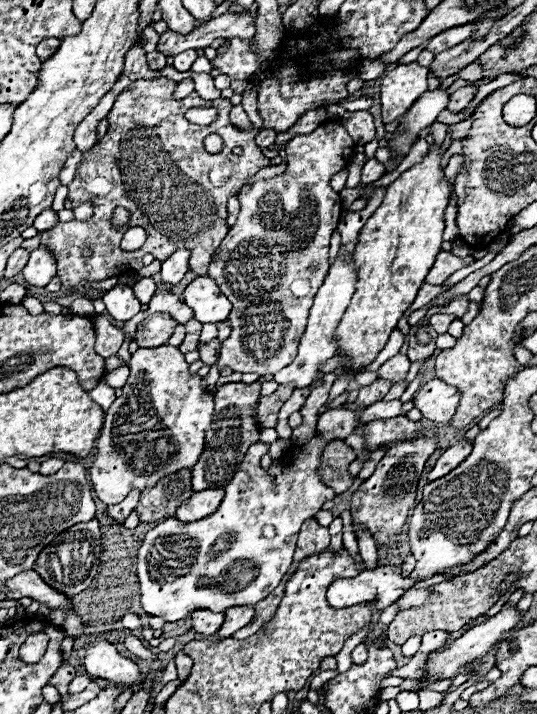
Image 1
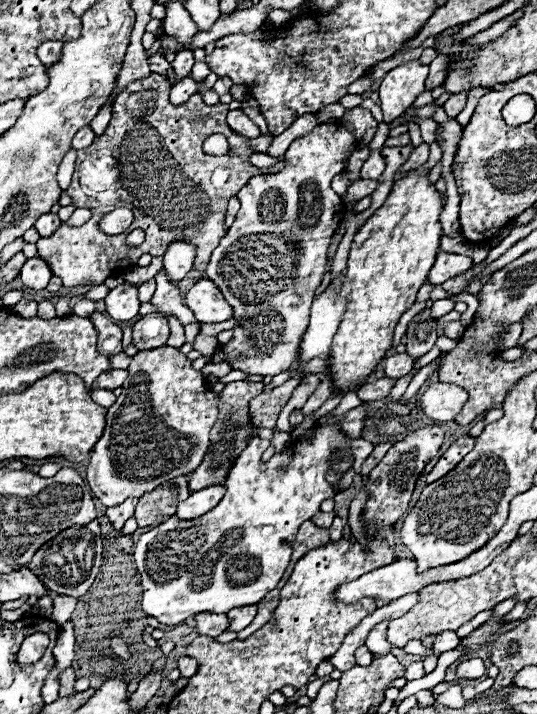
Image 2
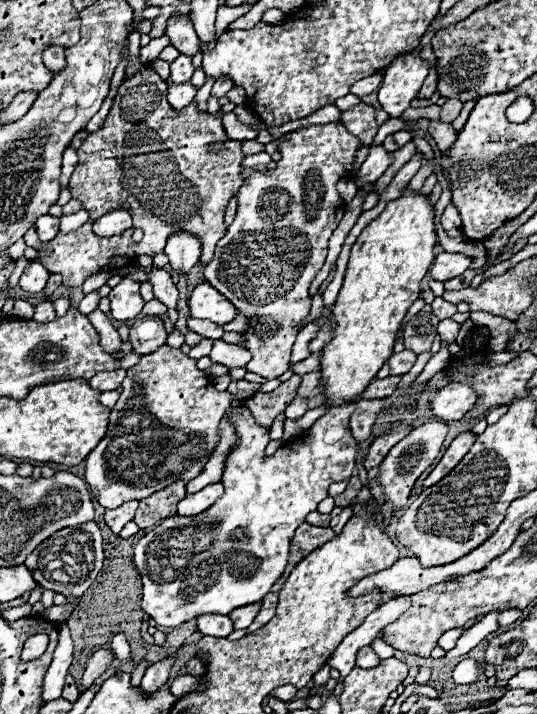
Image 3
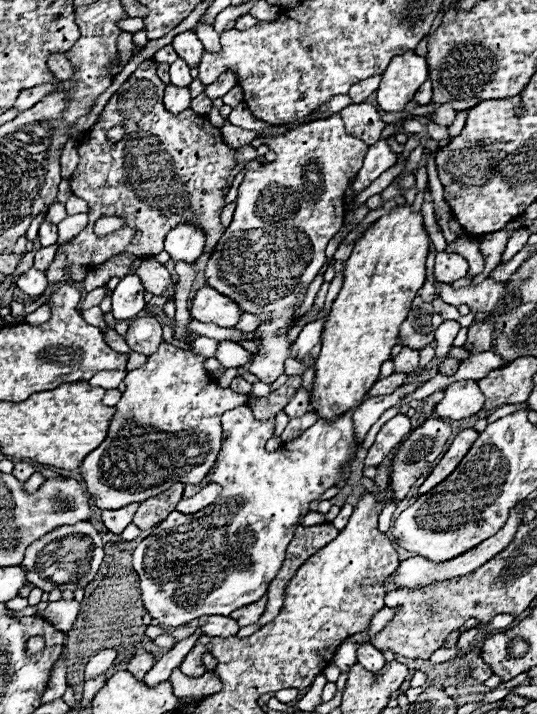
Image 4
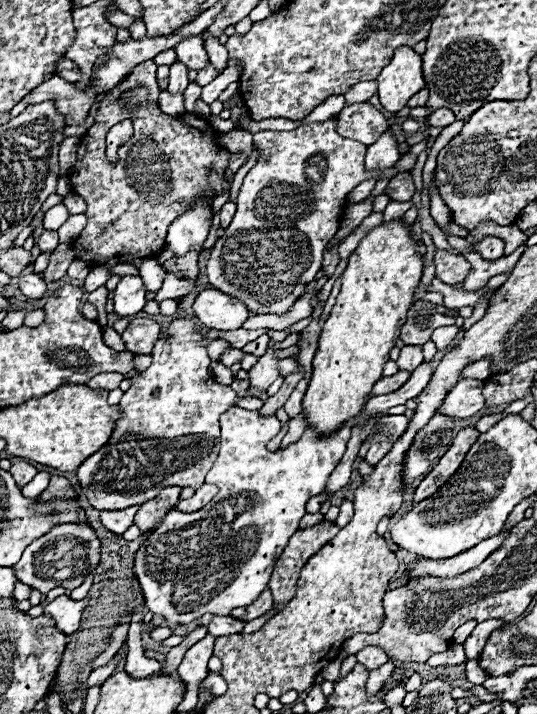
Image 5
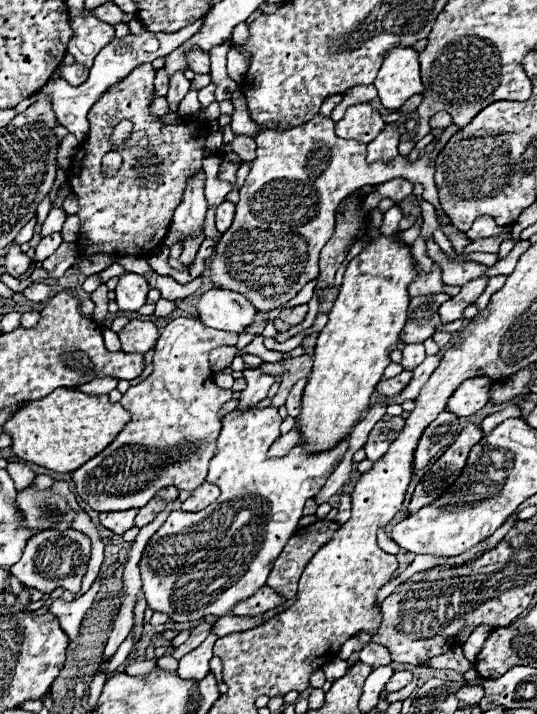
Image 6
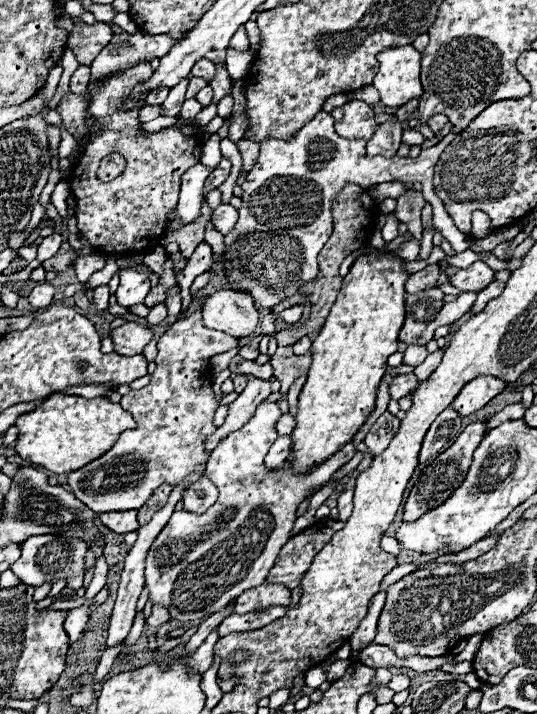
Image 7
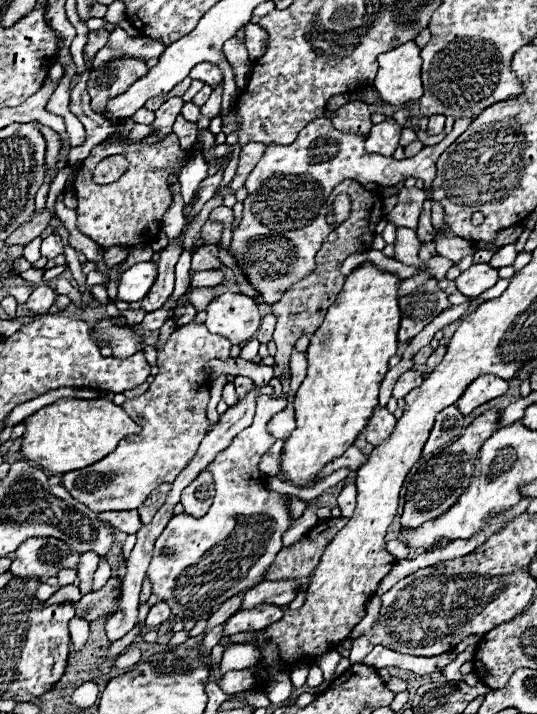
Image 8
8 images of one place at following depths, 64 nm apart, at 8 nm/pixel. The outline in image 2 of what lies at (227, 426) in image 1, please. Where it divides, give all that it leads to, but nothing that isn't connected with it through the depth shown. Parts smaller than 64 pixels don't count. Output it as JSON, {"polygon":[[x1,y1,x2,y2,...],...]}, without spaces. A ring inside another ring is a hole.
{"polygon":[[230,382,226,384,226,388,220,392,222,396,222,408,220,408,220,416,218,422,214,424,212,432,210,432,210,452,208,456,204,456,202,466,198,466,198,470,190,476,190,492,198,492,210,484,222,484,228,476,228,470,232,466,232,462,236,460,238,452,242,452,248,444,248,432,250,432,250,416,248,416,248,402,264,392,264,384,262,382]]}

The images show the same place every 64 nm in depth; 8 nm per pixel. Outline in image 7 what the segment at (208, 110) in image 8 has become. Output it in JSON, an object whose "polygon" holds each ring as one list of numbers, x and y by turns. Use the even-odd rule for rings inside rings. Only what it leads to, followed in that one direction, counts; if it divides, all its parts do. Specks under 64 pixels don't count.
{"polygon":[[218,64,216,66,216,78,210,82,210,86,214,88,214,96,212,96,212,104,218,104,226,94,228,94,228,88,230,88,230,80,228,80,228,74,226,70]]}

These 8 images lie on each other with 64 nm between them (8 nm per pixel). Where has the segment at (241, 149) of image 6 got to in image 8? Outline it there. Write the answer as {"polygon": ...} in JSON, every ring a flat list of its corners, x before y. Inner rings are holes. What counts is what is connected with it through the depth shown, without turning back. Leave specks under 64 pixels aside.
{"polygon":[[250,142,250,144,246,144,246,146,242,148,236,176,234,176,234,180,230,182,230,190,232,190,232,194,244,186,244,182,246,182,248,174,254,170,254,166,256,166,256,164,258,164,258,160,262,158,264,150,266,150,266,146,264,146,264,144,260,144,260,142]]}

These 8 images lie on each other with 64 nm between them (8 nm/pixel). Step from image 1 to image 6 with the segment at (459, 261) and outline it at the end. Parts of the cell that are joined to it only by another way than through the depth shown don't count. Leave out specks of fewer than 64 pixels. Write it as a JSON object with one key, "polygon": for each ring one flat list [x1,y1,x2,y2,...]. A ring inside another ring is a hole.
{"polygon":[[432,238,426,240,426,256,432,258,440,268,442,268,442,280,448,286,464,286,480,276,486,276,486,266,478,262,466,262,466,264,454,264,448,260,442,250,434,244]]}

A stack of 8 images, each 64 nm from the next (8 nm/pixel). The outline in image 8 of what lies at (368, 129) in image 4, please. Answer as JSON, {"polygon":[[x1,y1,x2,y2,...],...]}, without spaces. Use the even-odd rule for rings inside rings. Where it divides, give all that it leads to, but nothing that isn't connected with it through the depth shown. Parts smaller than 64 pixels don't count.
{"polygon":[[364,102,344,104,342,108,336,110,336,116,332,118,332,124,340,132,358,132,358,134,366,136,372,128,368,104,364,104]]}

